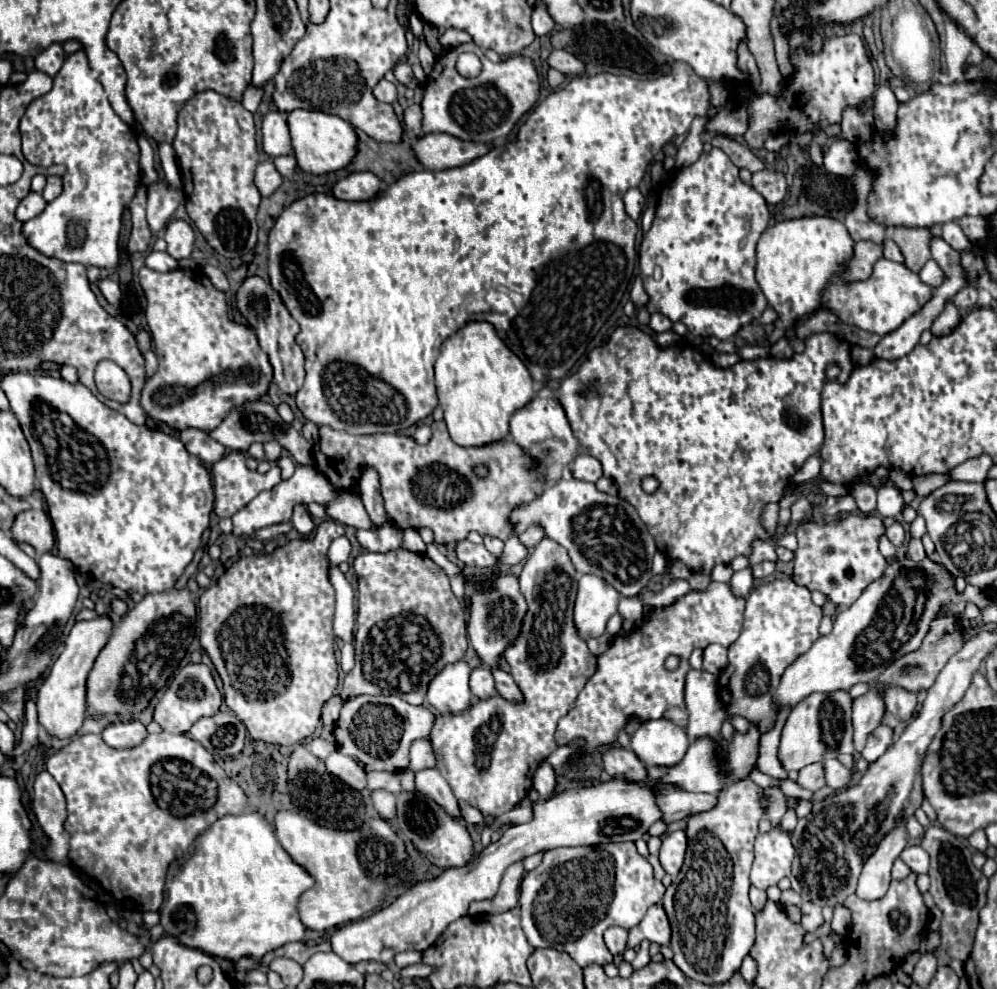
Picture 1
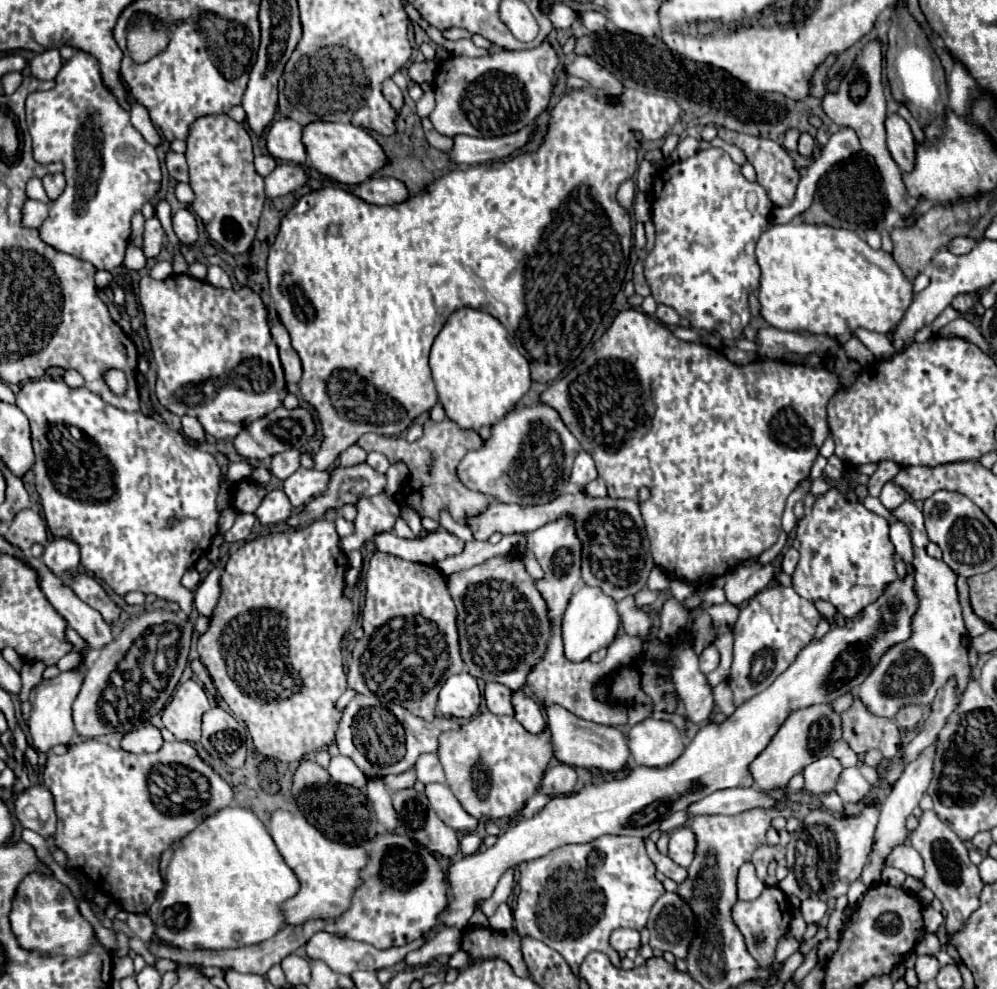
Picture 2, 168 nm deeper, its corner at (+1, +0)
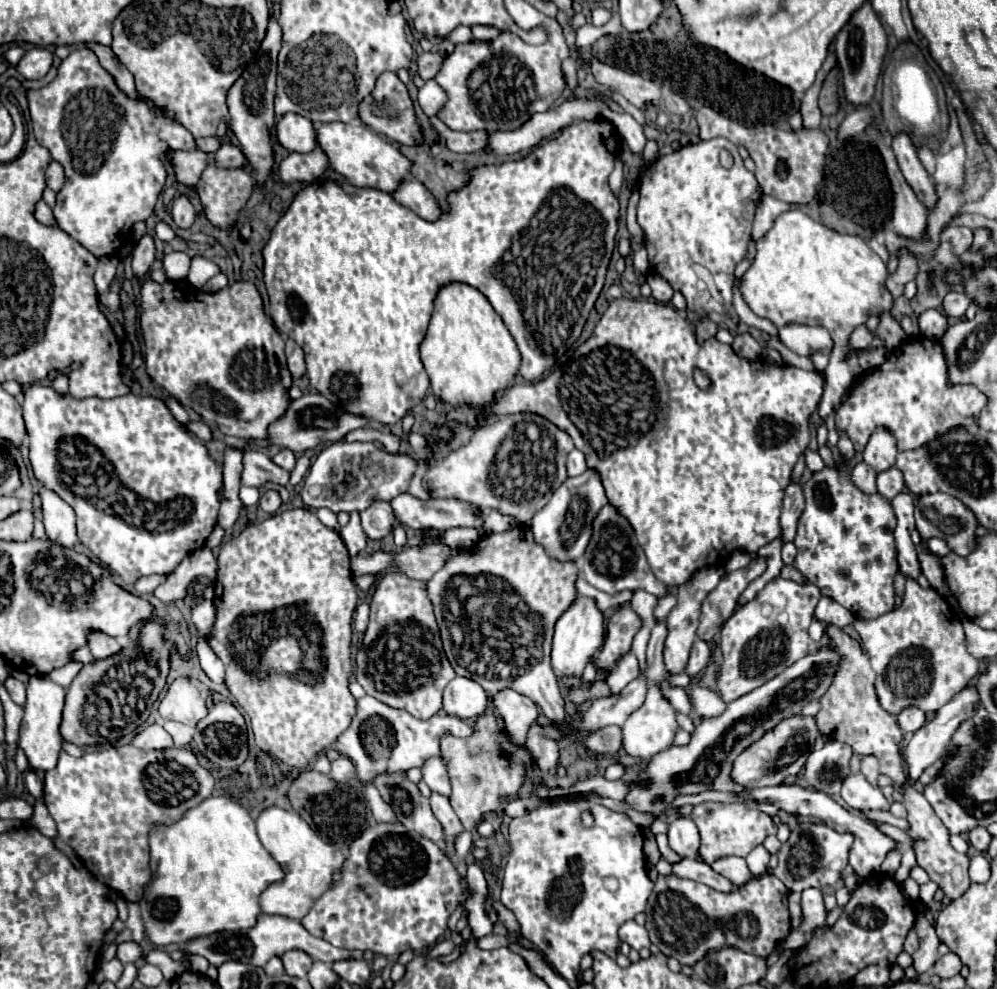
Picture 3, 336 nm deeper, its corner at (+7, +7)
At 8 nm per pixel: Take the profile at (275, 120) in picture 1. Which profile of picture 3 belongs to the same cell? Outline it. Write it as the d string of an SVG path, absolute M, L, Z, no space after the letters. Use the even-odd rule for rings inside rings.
M292 112L278 120L276 136L278 142L290 152L312 152L318 146L314 122Z

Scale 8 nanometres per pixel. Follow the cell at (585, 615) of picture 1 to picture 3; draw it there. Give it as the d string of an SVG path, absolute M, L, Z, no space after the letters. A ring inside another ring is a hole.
M578 596L574 606L562 614L556 622L554 642L552 642L552 668L558 676L574 676L580 678L586 664L600 650L604 642L604 614L596 608L596 602L586 596Z

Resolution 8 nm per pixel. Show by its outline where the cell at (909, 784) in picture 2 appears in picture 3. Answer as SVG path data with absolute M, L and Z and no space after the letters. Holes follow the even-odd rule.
M966 686L964 690L960 690L948 704L944 704L938 712L936 712L936 718L928 724L924 724L920 730L914 732L912 740L908 742L906 750L904 750L904 760L908 764L908 776L910 780L918 780L922 770L926 770L926 766L934 764L948 748L950 740L952 740L952 734L958 730L958 726L968 720L970 716L976 714L976 708L980 704L980 698L978 698L978 690L976 686Z

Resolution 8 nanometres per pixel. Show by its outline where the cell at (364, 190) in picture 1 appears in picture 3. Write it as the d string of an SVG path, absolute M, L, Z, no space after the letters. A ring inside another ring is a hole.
M408 176L392 196L396 202L408 206L412 212L416 212L420 218L424 218L428 222L434 222L444 214L440 204L434 200L432 192L416 178Z

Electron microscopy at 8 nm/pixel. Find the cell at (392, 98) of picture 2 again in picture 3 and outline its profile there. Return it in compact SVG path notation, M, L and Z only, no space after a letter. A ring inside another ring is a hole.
M382 72L376 80L374 90L358 104L358 120L372 128L378 134L384 134L388 140L394 140L404 146L420 146L424 142L422 128L418 124L414 104L408 96L404 82L394 72Z

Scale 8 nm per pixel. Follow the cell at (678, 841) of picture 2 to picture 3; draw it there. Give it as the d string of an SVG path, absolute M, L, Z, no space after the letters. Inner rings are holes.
M680 816L670 824L668 840L670 848L682 854L684 858L696 858L700 848L700 834L690 816Z

